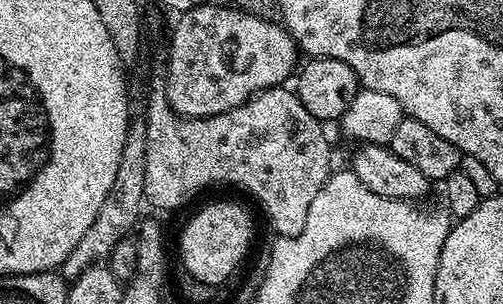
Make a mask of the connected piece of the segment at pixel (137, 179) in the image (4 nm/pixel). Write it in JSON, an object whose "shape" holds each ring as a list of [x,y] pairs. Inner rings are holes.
{"shape":[[[132,117],[127,123],[125,148],[121,152],[121,160],[117,164],[117,176],[113,180],[113,188],[109,188],[109,196],[105,196],[105,204],[101,204],[101,212],[97,212],[97,220],[89,224],[89,232],[81,236],[81,244],[69,252],[63,261],[61,273],[64,278],[74,280],[81,276],[90,266],[110,259],[115,245],[128,237],[136,229],[140,221],[139,209],[145,206],[145,160],[147,159],[147,119]]]}

